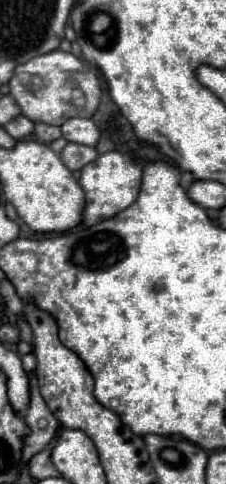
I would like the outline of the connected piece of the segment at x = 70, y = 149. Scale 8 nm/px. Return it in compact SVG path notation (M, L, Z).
M68 143L64 147L64 151L60 153L62 163L70 169L70 171L80 171L84 165L88 165L90 161L94 161L98 157L94 147L86 147L86 145L78 145L78 143Z

